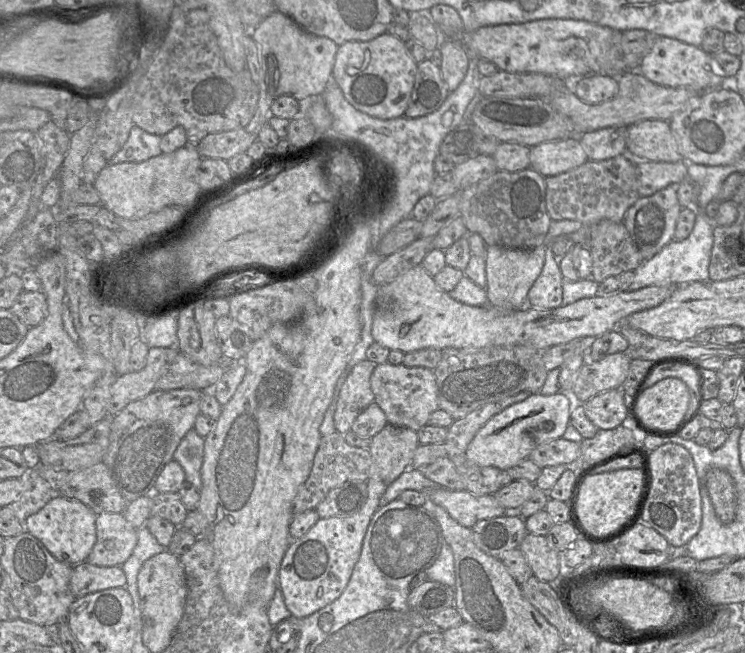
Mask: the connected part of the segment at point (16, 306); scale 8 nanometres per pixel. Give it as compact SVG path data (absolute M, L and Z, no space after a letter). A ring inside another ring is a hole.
M22 291L9 309L29 328L39 325L48 313L48 303L43 291Z

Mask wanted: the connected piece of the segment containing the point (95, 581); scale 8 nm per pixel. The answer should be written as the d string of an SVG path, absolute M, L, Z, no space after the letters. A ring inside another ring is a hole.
M88 561L73 566L69 583L70 591L75 598L125 586L126 576L121 567L101 567Z

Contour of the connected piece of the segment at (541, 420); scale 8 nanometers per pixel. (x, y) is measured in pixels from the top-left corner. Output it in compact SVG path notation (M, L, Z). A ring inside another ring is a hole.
M559 391L553 395L532 393L522 402L510 405L494 415L475 435L466 450L469 461L482 467L510 469L527 459L543 443L562 438L570 424L570 394Z

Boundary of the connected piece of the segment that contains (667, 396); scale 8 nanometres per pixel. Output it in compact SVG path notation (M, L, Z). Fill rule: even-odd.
M666 378L642 393L635 413L647 428L669 431L685 417L689 403L687 385L679 378Z

